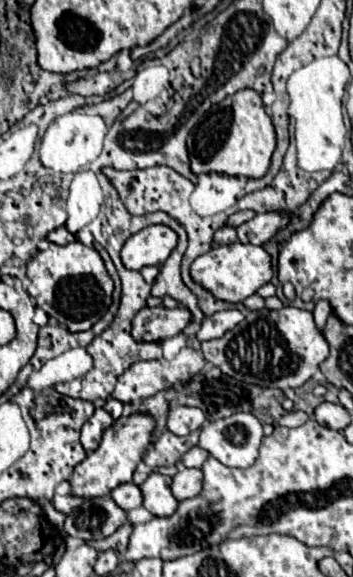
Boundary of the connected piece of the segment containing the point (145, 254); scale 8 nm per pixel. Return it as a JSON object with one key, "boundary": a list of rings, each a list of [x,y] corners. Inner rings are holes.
{"boundary":[[[148,226],[138,234],[130,236],[122,246],[122,262],[130,270],[140,270],[144,266],[162,264],[170,252],[176,248],[178,236],[168,226]]]}

